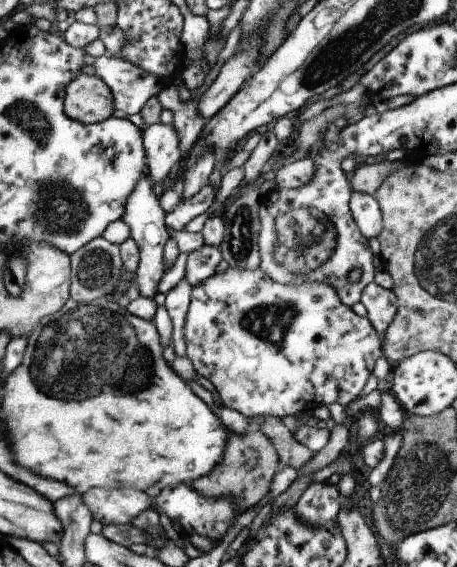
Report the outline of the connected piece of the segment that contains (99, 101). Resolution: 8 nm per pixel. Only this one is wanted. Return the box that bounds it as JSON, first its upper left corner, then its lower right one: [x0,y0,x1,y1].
[65,73,114,125]

